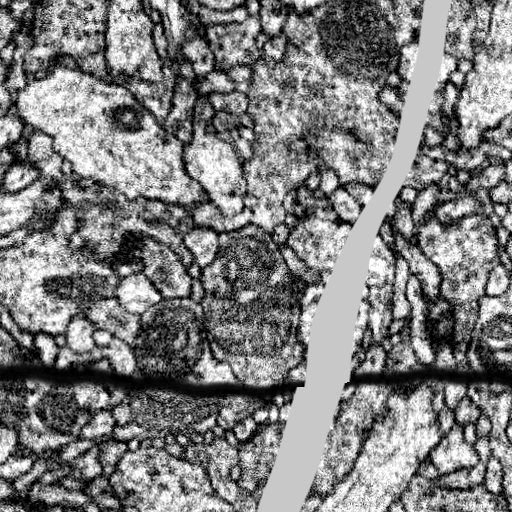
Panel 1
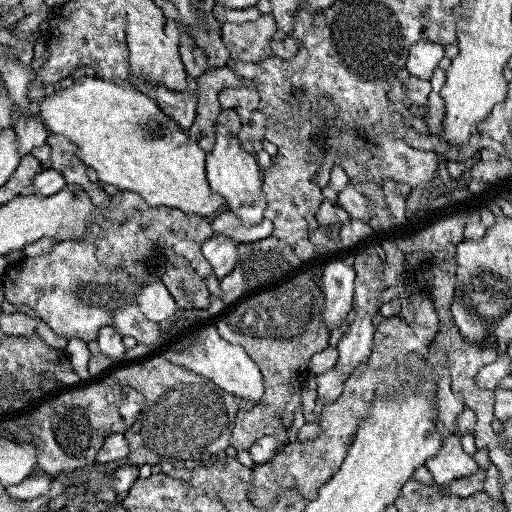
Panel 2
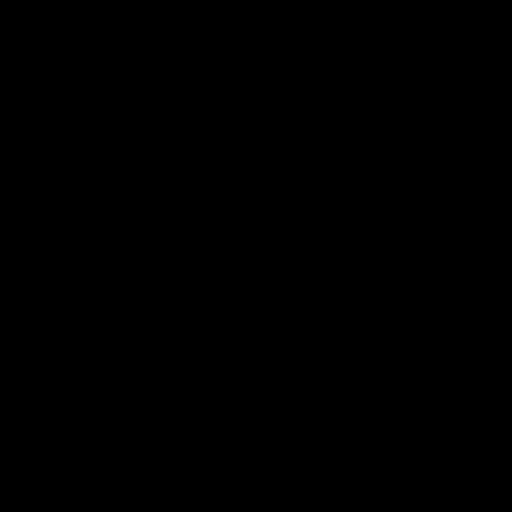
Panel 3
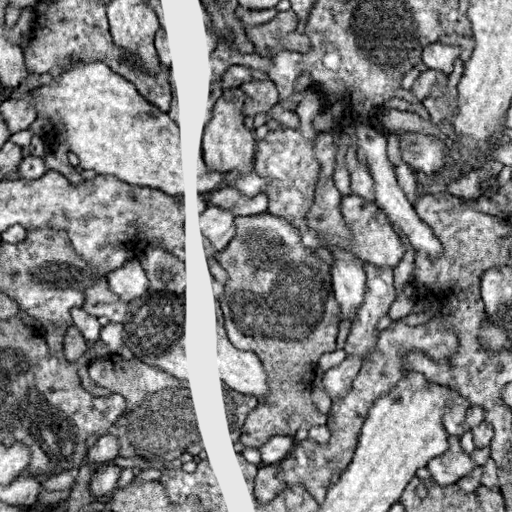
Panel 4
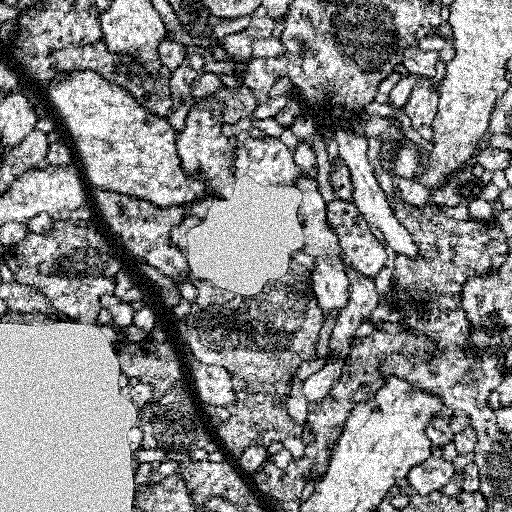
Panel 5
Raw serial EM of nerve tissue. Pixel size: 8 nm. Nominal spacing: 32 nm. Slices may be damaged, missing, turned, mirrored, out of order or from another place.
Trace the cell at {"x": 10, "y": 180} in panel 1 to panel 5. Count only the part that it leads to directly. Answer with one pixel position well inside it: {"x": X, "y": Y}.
{"x": 59, "y": 154}

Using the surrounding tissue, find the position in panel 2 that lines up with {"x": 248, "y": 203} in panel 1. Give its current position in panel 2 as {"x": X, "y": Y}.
{"x": 267, "y": 215}

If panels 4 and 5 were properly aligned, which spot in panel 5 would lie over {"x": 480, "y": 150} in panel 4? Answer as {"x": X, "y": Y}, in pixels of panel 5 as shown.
{"x": 460, "y": 155}

